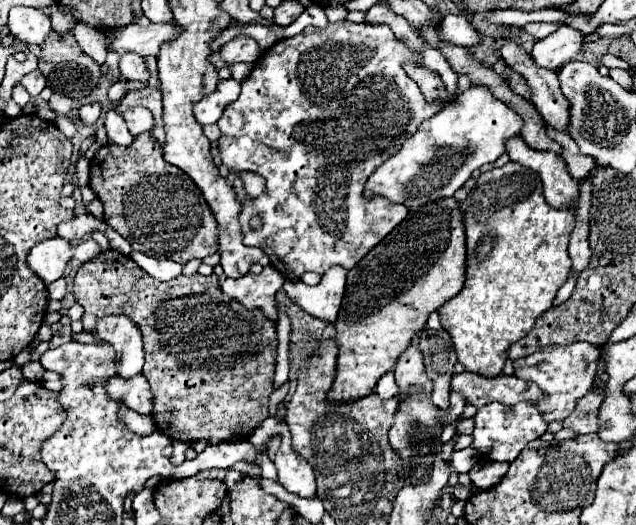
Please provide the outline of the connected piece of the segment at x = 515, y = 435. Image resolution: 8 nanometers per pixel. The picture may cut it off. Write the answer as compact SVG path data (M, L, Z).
M491 403L477 411L475 415L475 431L473 431L473 449L477 449L481 455L487 455L495 461L515 461L515 457L525 449L527 443L539 439L543 433L547 433L547 421L541 417L537 407L533 403L517 403L515 409Z

